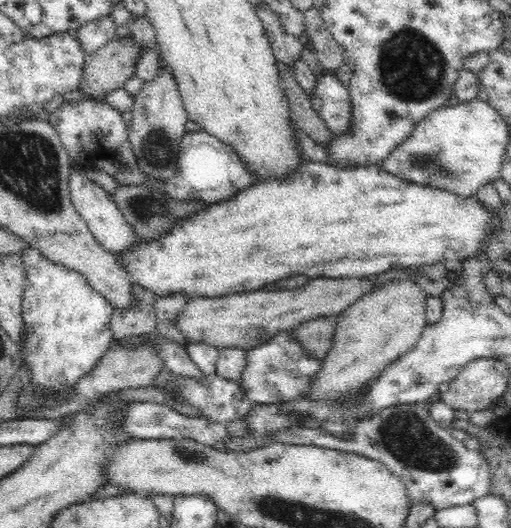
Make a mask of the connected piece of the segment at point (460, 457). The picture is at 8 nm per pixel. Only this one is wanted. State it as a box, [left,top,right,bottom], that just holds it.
[268,404,493,511]

